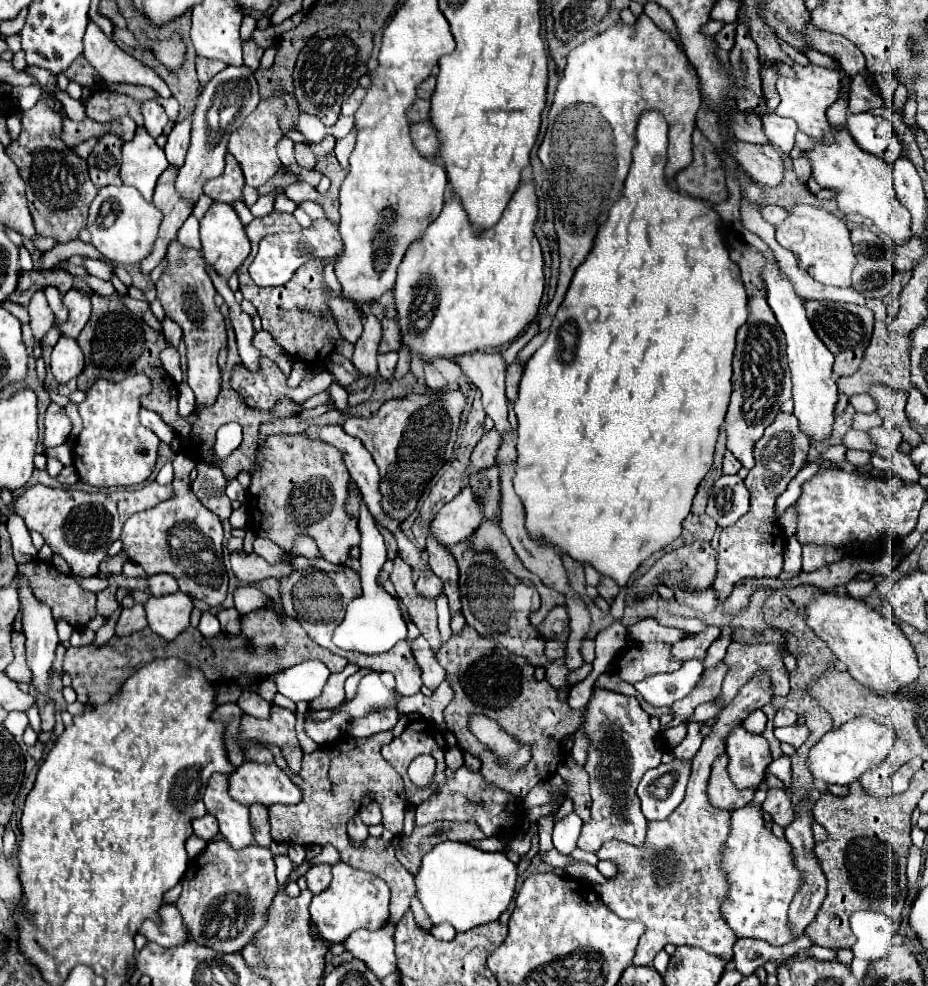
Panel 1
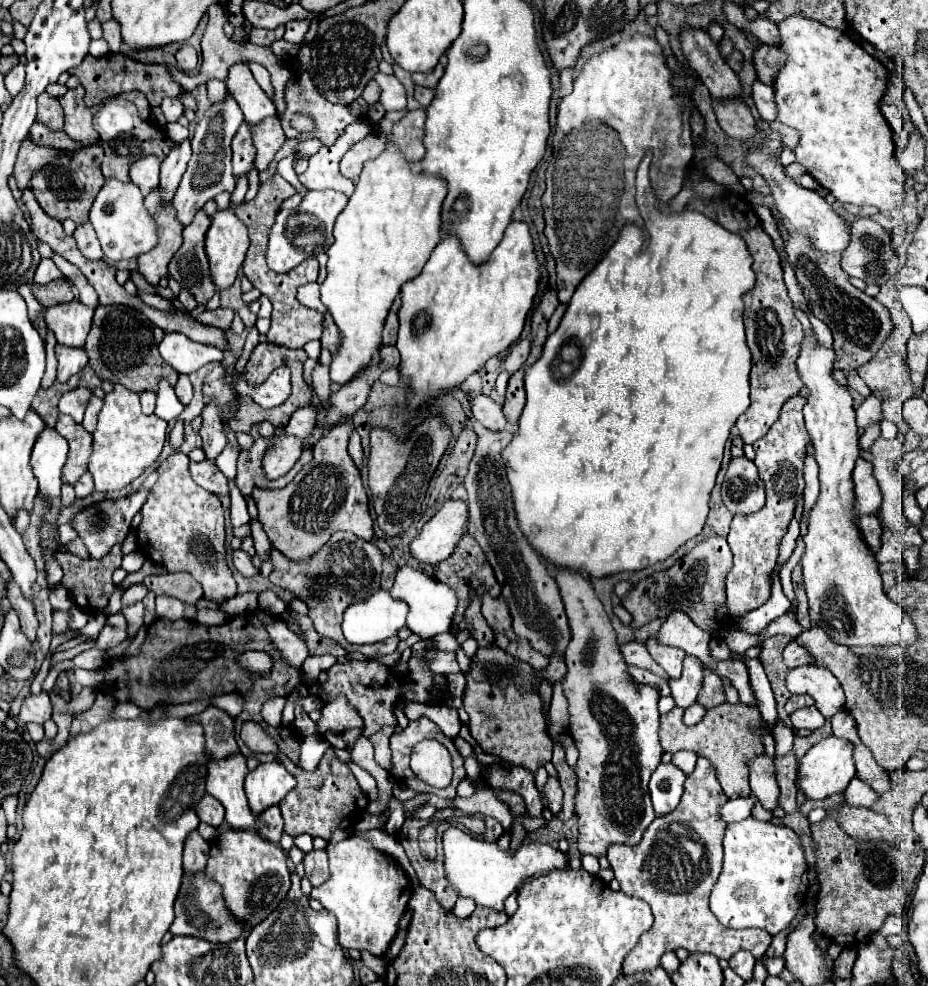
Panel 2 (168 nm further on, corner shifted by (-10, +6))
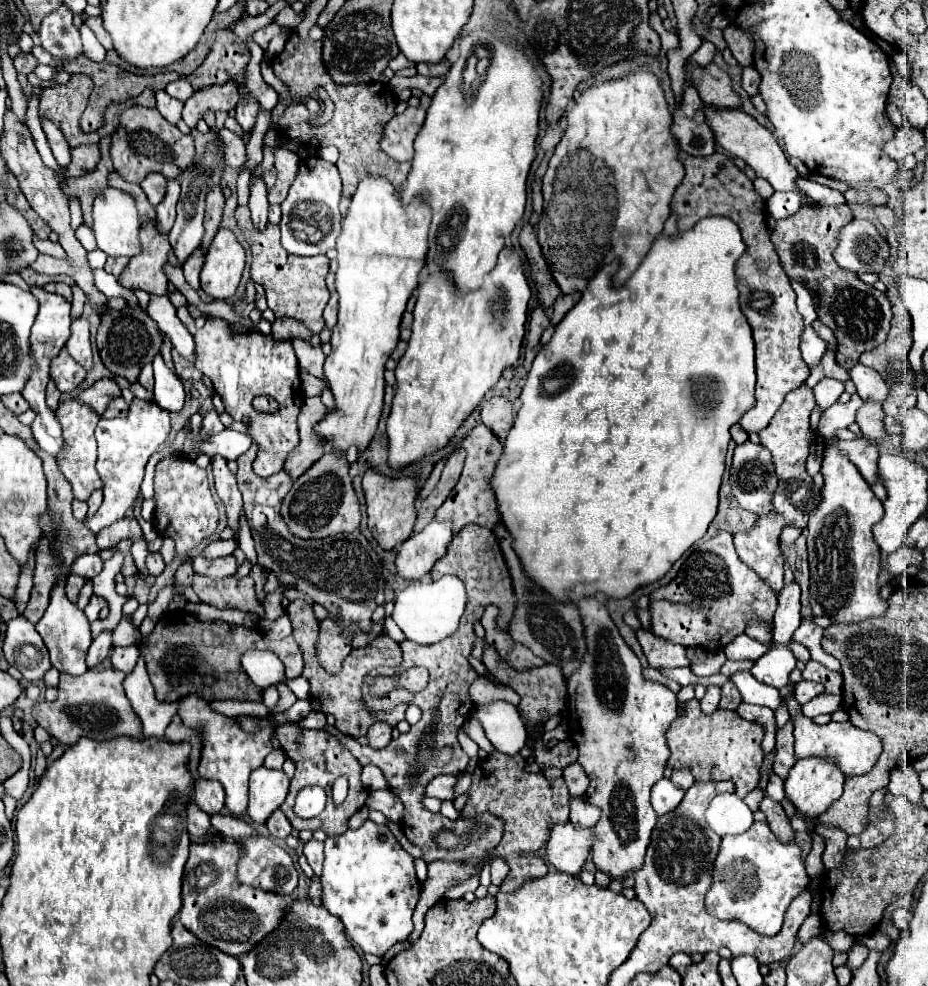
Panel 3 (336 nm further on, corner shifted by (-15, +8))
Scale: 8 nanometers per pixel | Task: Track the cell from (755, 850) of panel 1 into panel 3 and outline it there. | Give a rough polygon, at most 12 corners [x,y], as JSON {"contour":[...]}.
{"contour":[[765,822],[723,836],[705,908],[775,936],[809,886]]}

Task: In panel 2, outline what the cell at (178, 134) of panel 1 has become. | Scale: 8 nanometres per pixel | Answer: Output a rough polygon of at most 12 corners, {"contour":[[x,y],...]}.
{"contour":[[190,142],[178,144],[160,166],[162,204],[172,202]]}

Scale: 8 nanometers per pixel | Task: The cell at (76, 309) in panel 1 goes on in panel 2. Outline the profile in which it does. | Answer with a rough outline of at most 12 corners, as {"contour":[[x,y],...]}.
{"contour":[[72,300],[46,308],[58,344],[82,348],[92,308]]}

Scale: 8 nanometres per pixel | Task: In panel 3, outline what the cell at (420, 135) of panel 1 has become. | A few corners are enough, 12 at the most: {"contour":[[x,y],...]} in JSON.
{"contour":[[407,108],[383,132],[381,148],[399,162],[413,160],[425,110]]}

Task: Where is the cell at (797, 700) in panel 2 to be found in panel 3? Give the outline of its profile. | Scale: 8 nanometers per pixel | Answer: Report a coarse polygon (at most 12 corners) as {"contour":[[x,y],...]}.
{"contour":[[807,680],[795,684],[795,698],[807,704],[825,688]]}

